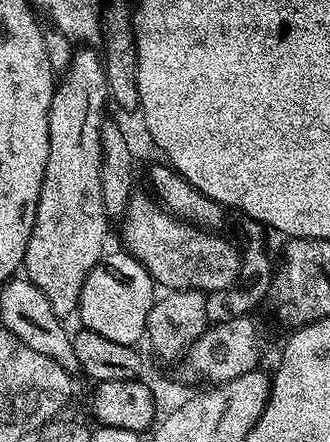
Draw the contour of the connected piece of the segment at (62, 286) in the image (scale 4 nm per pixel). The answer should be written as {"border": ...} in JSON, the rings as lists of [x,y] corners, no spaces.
{"border":[[[87,46],[76,49],[71,55],[69,66],[56,85],[50,102],[49,158],[46,159],[45,178],[42,180],[41,194],[38,198],[34,228],[23,259],[26,277],[45,294],[53,312],[61,318],[67,318],[67,315],[74,315],[78,311],[81,286],[84,285],[89,270],[105,254],[105,242],[111,222],[104,210],[104,198],[101,194],[103,147],[100,144],[100,130],[105,123],[103,110],[108,102],[102,57],[96,49]]]}

